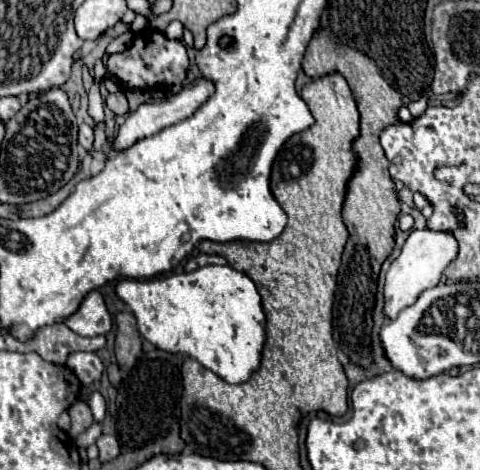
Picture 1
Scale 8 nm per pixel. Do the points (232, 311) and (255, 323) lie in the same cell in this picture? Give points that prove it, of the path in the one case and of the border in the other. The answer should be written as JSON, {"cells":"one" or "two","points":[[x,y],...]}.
{"cells":"one","points":[[244,317]]}

